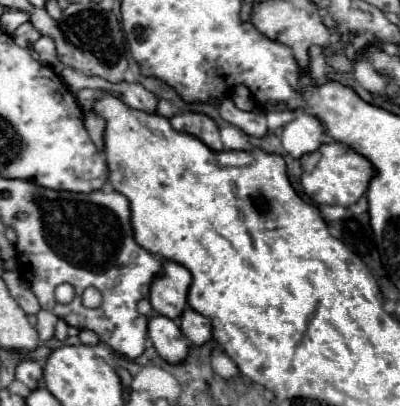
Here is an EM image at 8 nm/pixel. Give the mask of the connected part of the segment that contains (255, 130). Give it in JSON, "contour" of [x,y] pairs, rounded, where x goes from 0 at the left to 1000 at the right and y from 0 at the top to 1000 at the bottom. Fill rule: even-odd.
{"contour":[[[573,239],[553,244],[548,254],[548,283],[553,293],[563,293],[568,303],[598,313],[603,323],[613,323],[628,337],[663,337],[668,333],[668,298],[663,298],[663,278],[643,278],[643,273],[603,273],[583,259],[583,249]]]}

